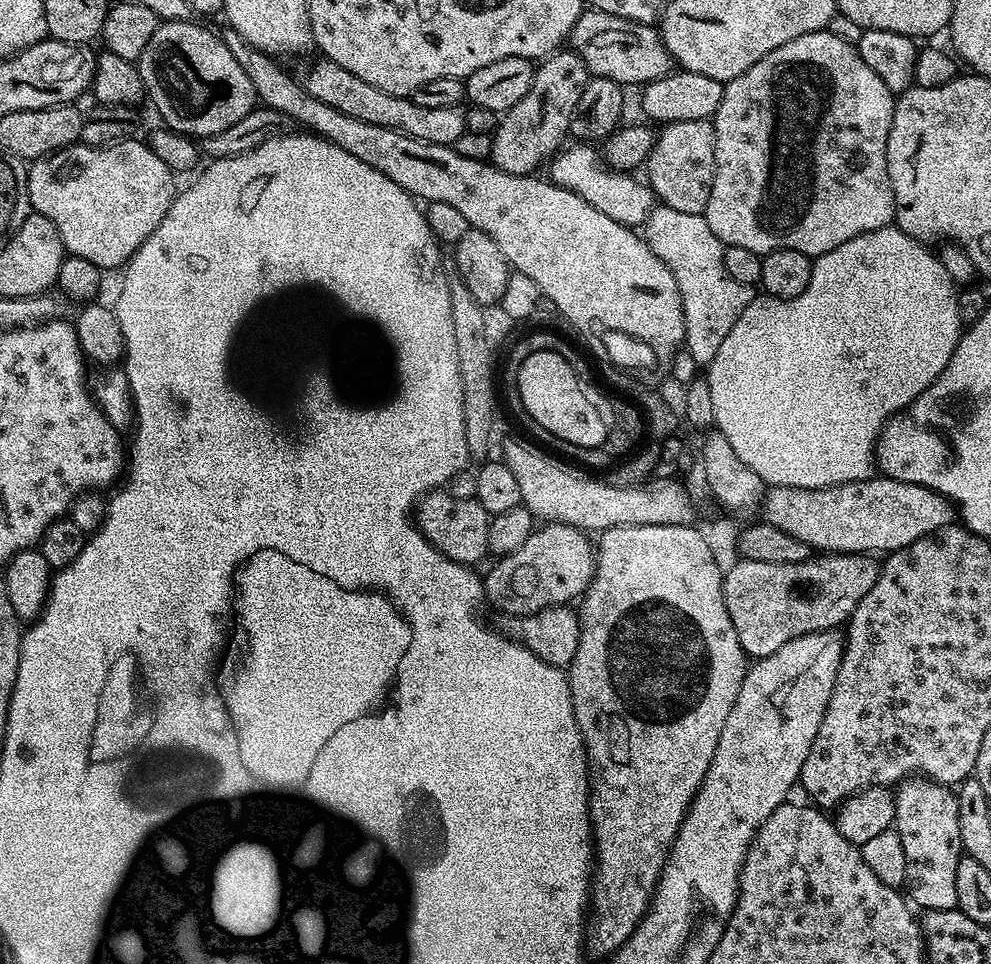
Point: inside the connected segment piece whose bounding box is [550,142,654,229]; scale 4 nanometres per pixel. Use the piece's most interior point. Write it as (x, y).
(580, 169)

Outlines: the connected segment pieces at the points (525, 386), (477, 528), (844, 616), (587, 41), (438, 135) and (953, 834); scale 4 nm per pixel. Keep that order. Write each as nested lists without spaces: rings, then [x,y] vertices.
[[[548,352],[532,356],[532,360],[524,364],[524,372],[520,372],[520,392],[524,392],[524,404],[532,408],[532,416],[546,425],[550,434],[562,438],[565,445],[597,449],[603,445],[607,438],[609,421],[601,409],[584,400],[584,392],[580,392],[580,384],[576,384],[572,368],[568,368],[568,364],[560,360],[560,356],[548,356]]]
[[[448,490],[429,492],[419,501],[414,512],[416,527],[420,529],[437,550],[446,558],[459,564],[477,566],[490,556],[490,528],[493,517],[482,508],[475,498],[459,500],[451,496]]]
[[[837,553],[817,557],[786,564],[742,558],[725,571],[727,613],[747,657],[764,659],[794,638],[841,627],[877,581],[880,564],[871,555]]]
[[[595,10],[581,12],[578,22],[572,27],[570,44],[574,51],[582,58],[593,77],[612,79],[621,86],[637,84],[643,86],[652,80],[669,75],[673,71],[674,61],[672,55],[666,50],[664,39],[659,31],[650,24],[635,24],[626,18],[614,18],[614,14],[602,14]]]
[[[319,58],[308,68],[308,77],[302,83],[318,102],[332,106],[334,110],[342,110],[342,114],[350,114],[350,118],[358,118],[362,122],[370,122],[374,126],[389,128],[395,132],[406,134],[415,140],[425,140],[431,144],[455,145],[456,140],[464,133],[464,112],[460,108],[446,110],[426,110],[426,106],[418,106],[406,96],[391,96],[386,90],[378,90],[378,86],[370,86],[370,82],[362,82],[350,70],[342,70],[334,61]]]
[[[909,778],[895,789],[895,794],[894,827],[906,849],[907,895],[913,905],[921,904],[921,909],[951,912],[958,898],[956,875],[962,855],[956,792],[927,778]]]

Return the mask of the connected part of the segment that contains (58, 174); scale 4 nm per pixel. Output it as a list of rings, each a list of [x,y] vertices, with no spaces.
[[[123,139],[105,147],[77,142],[43,160],[31,161],[28,168],[32,212],[54,222],[67,255],[94,262],[101,270],[123,269],[166,218],[178,195],[173,171],[138,139]]]

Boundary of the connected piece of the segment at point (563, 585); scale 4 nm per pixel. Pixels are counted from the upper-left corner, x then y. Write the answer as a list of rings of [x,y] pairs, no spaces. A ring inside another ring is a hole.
[[[551,522],[540,527],[518,550],[503,555],[499,564],[483,579],[487,601],[512,618],[569,605],[587,593],[596,577],[598,562],[593,545],[590,546],[591,539],[583,529]]]

